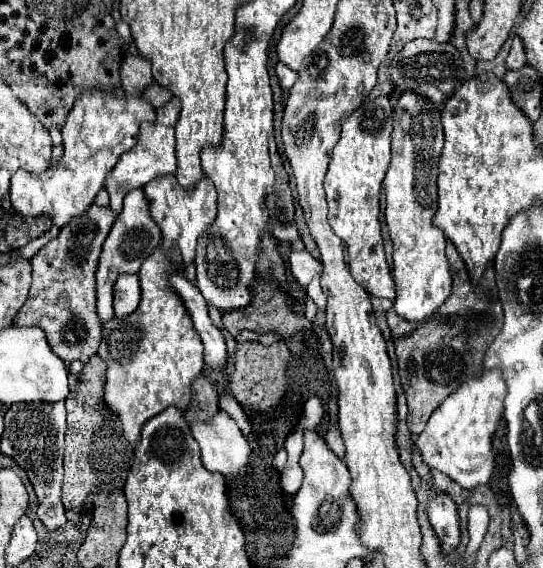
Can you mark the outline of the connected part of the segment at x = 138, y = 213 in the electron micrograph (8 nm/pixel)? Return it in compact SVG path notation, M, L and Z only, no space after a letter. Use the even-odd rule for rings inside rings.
M135 189L125 197L123 211L119 213L113 229L109 231L103 251L99 257L99 269L97 269L97 313L101 317L101 323L107 323L113 319L113 285L119 277L119 273L137 273L145 257L153 253L153 249L161 241L161 229L153 221L149 213L147 199L143 195L143 189Z

